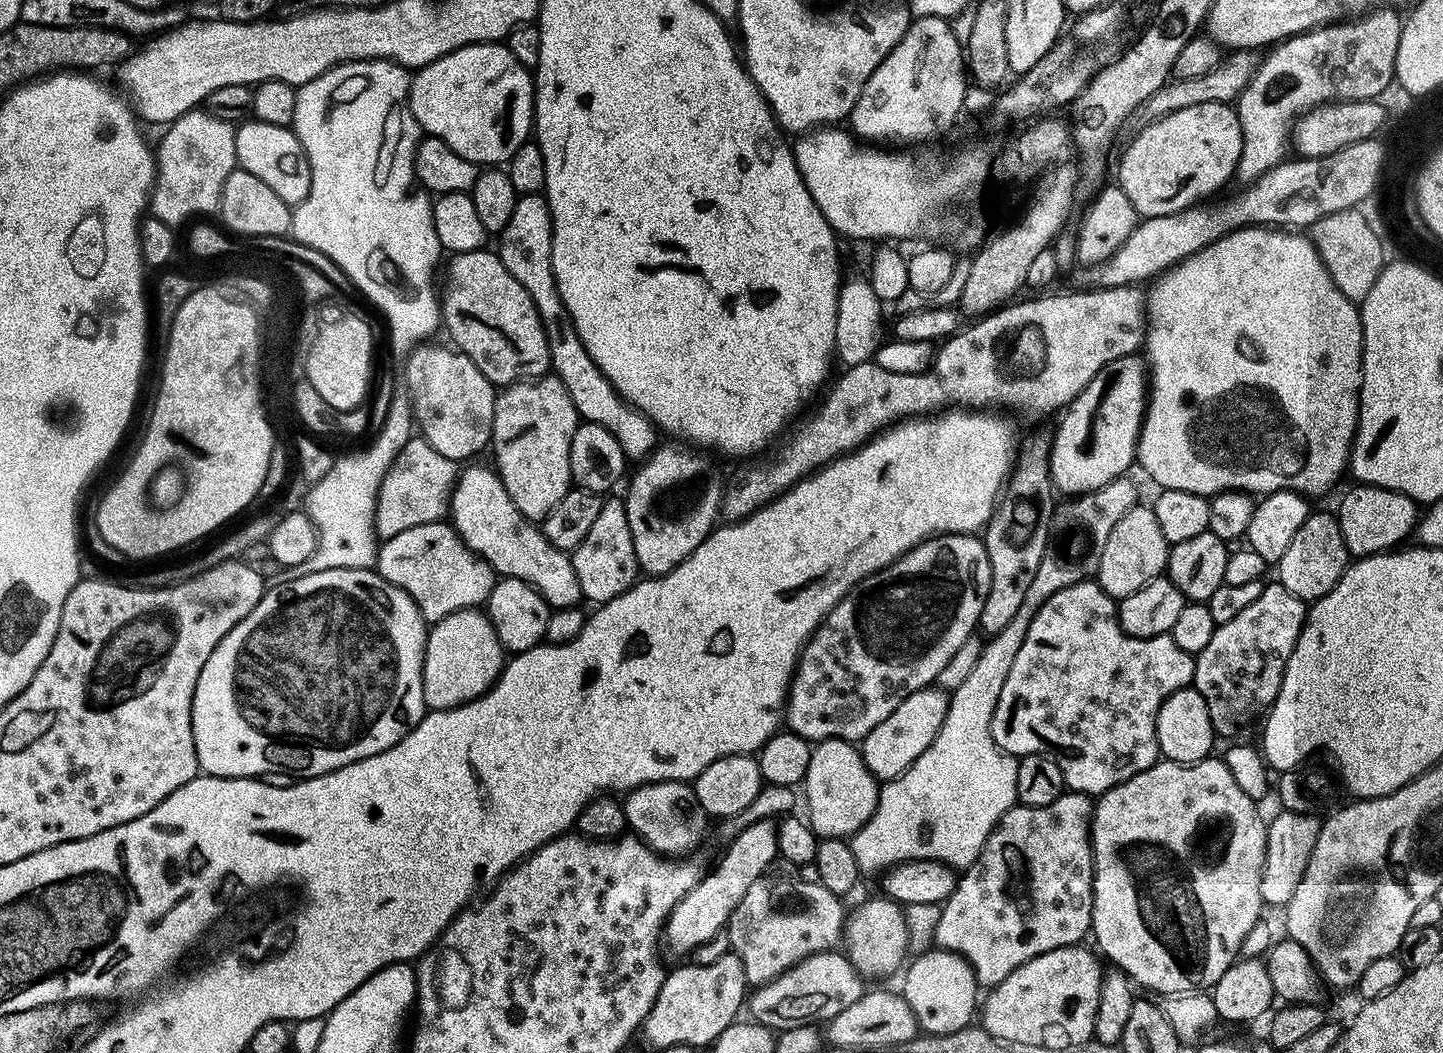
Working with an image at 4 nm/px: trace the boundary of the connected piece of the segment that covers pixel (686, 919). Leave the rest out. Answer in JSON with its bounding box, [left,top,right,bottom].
[662,819,777,956]

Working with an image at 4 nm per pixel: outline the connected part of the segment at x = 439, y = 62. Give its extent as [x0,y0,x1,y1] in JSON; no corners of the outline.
[408,43,534,166]

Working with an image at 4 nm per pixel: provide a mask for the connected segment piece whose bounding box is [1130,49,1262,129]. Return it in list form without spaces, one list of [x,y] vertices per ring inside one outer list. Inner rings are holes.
[[[1235,49],[1225,55],[1216,67],[1208,73],[1188,79],[1174,78],[1165,83],[1157,91],[1146,99],[1145,102],[1135,108],[1132,115],[1131,125],[1137,129],[1145,128],[1170,113],[1185,109],[1188,106],[1201,105],[1205,102],[1222,101],[1231,103],[1240,95],[1242,89],[1249,84],[1250,78],[1260,64],[1261,55],[1255,49]]]

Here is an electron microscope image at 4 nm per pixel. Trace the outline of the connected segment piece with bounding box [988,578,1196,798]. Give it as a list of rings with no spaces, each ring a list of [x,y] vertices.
[[[1081,578],[1075,584],[1058,590],[1034,614],[1034,618],[1026,630],[1026,638],[1022,642],[1022,647],[1014,658],[1014,666],[1010,666],[1010,674],[1006,674],[1006,682],[1002,682],[1002,694],[998,694],[988,729],[992,735],[992,740],[1001,752],[1013,758],[1038,756],[1051,762],[1054,768],[1054,763],[1056,763],[1057,769],[1055,768],[1055,771],[1067,791],[1083,792],[1089,798],[1096,798],[1105,789],[1113,788],[1121,780],[1128,780],[1134,773],[1141,772],[1149,768],[1150,765],[1157,763],[1160,747],[1156,741],[1156,710],[1170,694],[1174,694],[1179,688],[1187,688],[1192,684],[1195,669],[1195,655],[1182,650],[1178,646],[1178,642],[1174,642],[1171,634],[1155,636],[1154,638],[1134,638],[1130,634],[1126,634],[1120,629],[1117,601],[1113,600],[1110,594],[1106,594],[1106,590],[1102,590],[1102,586],[1096,583],[1095,579]]]

